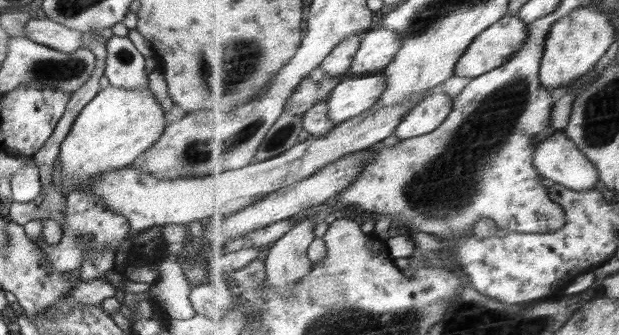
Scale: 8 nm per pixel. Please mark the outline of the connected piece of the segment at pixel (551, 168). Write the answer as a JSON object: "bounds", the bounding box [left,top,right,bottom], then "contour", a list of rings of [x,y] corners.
{"bounds":[535,131,602,191],"contour":[[[559,131],[541,143],[535,166],[553,182],[576,191],[596,189],[597,183],[602,181],[601,170],[565,131]]]}

